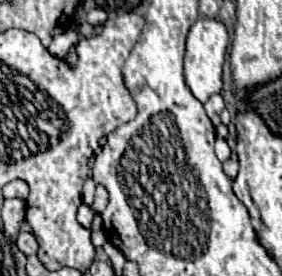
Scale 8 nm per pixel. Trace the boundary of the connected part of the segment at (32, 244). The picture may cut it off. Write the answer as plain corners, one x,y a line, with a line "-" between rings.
20,233
16,239
16,245
24,255
36,255
38,253
38,241
32,233

